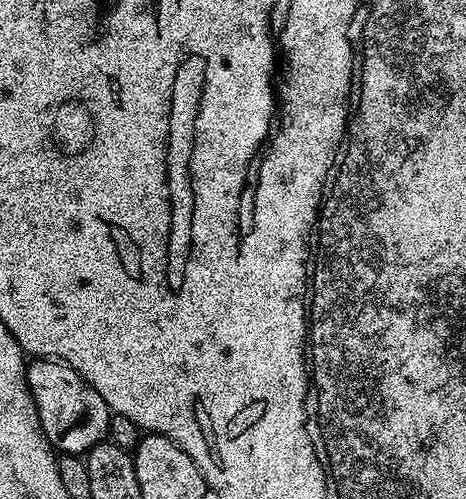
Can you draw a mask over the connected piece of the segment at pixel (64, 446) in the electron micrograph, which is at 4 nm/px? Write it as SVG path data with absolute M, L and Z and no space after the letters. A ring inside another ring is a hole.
M35 358L27 368L27 383L48 442L60 455L86 455L108 437L112 412L101 396L65 362Z

